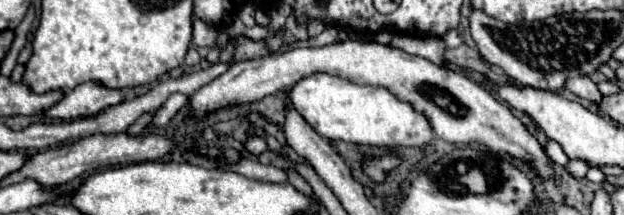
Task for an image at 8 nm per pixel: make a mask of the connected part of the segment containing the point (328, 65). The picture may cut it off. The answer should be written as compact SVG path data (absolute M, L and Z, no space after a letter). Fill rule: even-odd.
M349 40L349 42L337 42L337 44L321 46L321 48L295 48L279 56L259 56L253 60L235 62L225 74L215 78L215 82L191 94L191 108L195 116L203 116L207 112L213 112L225 106L257 102L317 72L333 74L333 76L359 82L359 84L387 86L397 98L403 98L405 102L411 102L417 110L423 110L435 134L443 138L445 142L463 144L463 146L477 142L477 144L487 146L491 152L507 152L515 158L523 158L531 162L533 168L539 170L543 178L551 178L553 174L547 162L547 154L539 146L539 142L511 114L511 110L503 106L503 102L495 100L477 82L449 68L435 66L433 62L427 62L425 58L407 54L391 46L381 46L377 42L361 44L361 42Z

